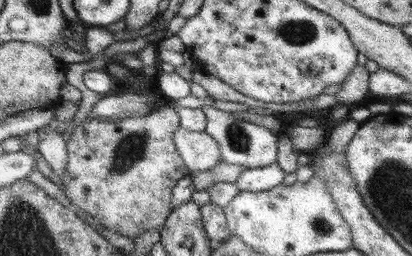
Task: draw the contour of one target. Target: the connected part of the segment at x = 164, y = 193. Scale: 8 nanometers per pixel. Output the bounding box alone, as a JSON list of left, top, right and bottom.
[57,105,185,239]

